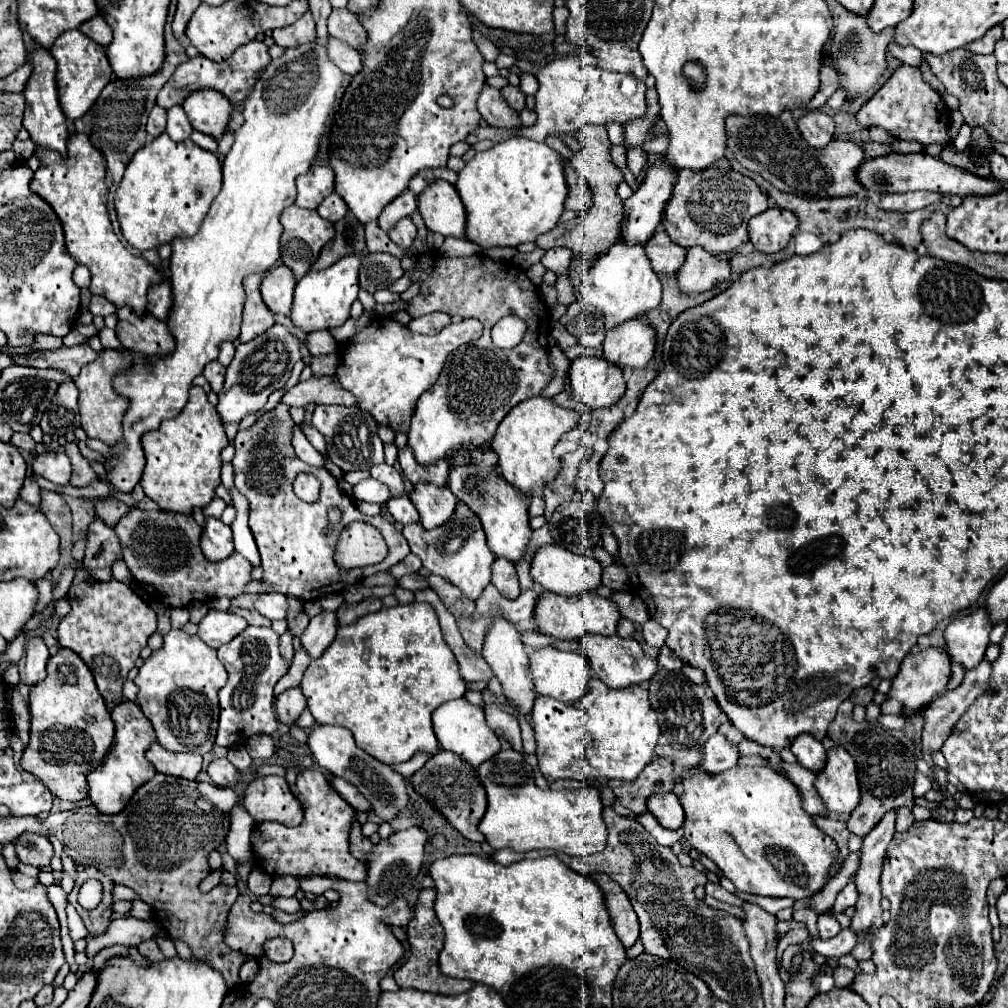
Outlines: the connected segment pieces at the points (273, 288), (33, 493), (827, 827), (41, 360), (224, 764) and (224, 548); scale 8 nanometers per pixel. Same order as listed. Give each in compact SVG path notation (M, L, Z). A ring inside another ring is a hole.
M284 265L274 267L266 277L264 283L260 287L262 291L262 299L266 303L266 307L278 315L290 315L292 311L292 291L294 291L296 279L292 275L292 271Z
M26 479L24 481L24 487L22 487L22 493L20 493L20 499L30 503L32 507L40 507L40 487L34 479Z
M816 815L814 817L814 823L816 823L816 827L820 827L820 831L824 831L826 835L830 835L834 841L836 841L836 845L838 845L838 849L840 849L840 853L838 853L838 863L842 865L842 861L848 857L848 845L846 845L846 841L848 841L848 835L850 835L850 831L848 831L848 827L846 827L846 823L844 821L838 821L836 817L822 817L822 815Z
M62 345L60 349L54 351L38 351L38 355L30 361L18 357L14 359L16 365L32 365L32 367L52 367L52 369L60 369L60 371L68 371L68 375L78 375L80 369L86 363L92 363L98 359L98 351L90 349L88 345L74 345L74 347L66 347Z
M214 759L208 767L208 775L210 779L220 785L220 787L228 787L228 785L236 785L238 781L242 781L242 773L228 761L228 759Z
M206 517L206 527L202 531L200 547L208 561L220 561L230 557L234 551L232 529L216 517Z

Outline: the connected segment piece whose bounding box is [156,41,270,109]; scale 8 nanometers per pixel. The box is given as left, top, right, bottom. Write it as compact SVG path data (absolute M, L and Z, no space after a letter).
M252 41L244 47L238 47L234 51L234 55L222 63L210 61L206 57L196 57L196 59L188 59L186 63L182 63L176 71L174 77L170 77L166 81L166 85L160 89L156 103L164 109L170 109L172 105L180 105L184 101L184 95L188 95L190 91L194 91L196 87L212 87L218 89L220 93L224 93L232 103L242 103L248 97L248 91L252 91L254 83L258 81L256 71L266 69L266 65L270 63L270 55L268 55L268 47L260 41Z

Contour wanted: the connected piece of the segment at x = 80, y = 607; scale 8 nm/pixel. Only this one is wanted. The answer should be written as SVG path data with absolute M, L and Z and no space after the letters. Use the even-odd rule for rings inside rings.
M116 579L106 583L96 581L94 585L76 583L76 589L78 591L68 591L68 601L72 605L72 611L58 625L58 643L78 653L84 659L84 663L90 667L100 695L108 703L118 703L122 701L122 685L128 677L128 671L136 665L136 659L140 657L140 651L146 647L148 637L156 631L156 613L128 585Z

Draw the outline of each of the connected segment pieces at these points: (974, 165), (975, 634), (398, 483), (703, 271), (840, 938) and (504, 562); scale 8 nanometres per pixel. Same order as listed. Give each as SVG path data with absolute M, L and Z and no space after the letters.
M974 127L972 131L972 143L962 153L948 153L948 147L940 153L940 159L948 165L966 169L978 177L990 177L990 165L988 155L994 153L994 145L990 141L990 135L982 127Z
M978 609L972 615L956 617L944 631L950 661L962 665L966 671L978 667L990 643L990 631L992 621L984 609Z
M380 463L380 465L370 469L370 475L390 489L390 499L404 495L404 481L402 481L402 475L400 475L398 469L394 469L386 463Z
M690 247L684 265L676 273L676 279L682 293L696 295L728 281L730 267L728 261L708 255L702 247Z
M850 927L842 929L836 937L828 939L828 941L812 941L812 947L820 955L824 955L824 957L836 957L836 959L840 959L842 955L848 955L854 945L856 945L856 937L854 937L854 933L852 933Z
M496 559L492 565L492 585L500 591L506 599L516 599L520 595L518 575L512 563L508 559Z

